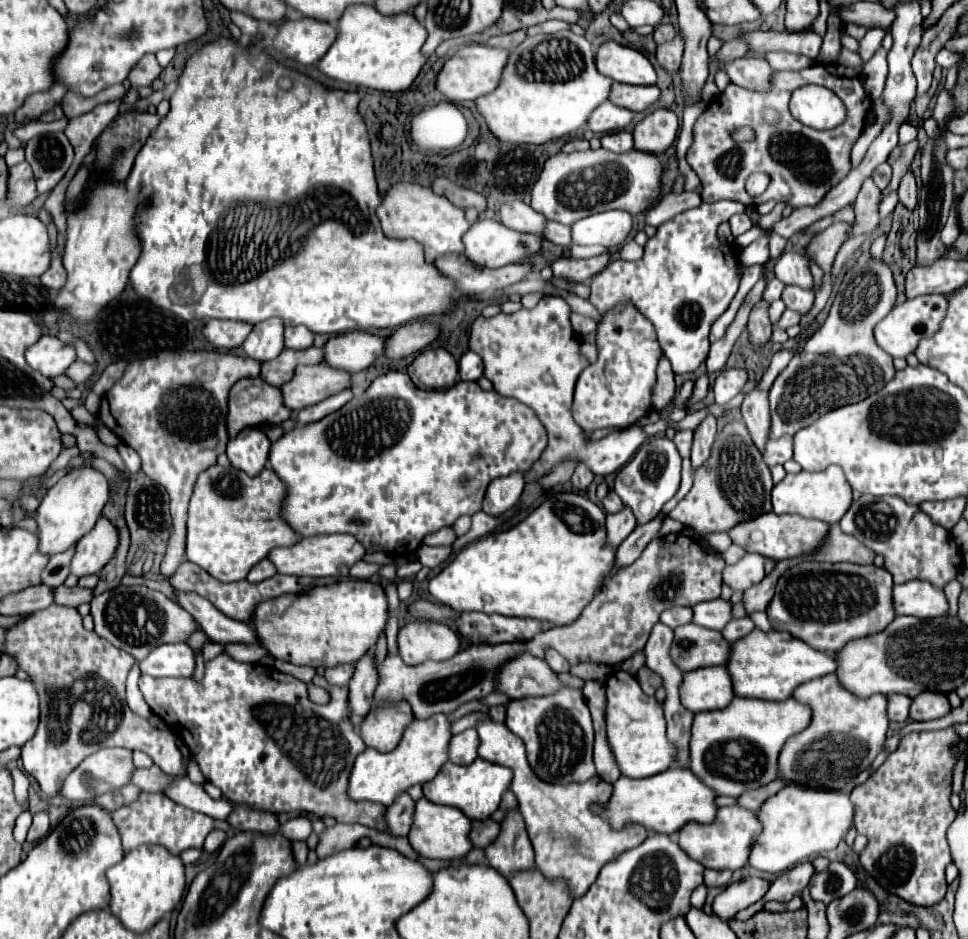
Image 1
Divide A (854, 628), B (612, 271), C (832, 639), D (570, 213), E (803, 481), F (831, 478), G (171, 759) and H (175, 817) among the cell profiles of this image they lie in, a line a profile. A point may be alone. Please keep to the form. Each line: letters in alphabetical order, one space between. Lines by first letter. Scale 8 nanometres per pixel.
A C
B
D
E F
G
H

